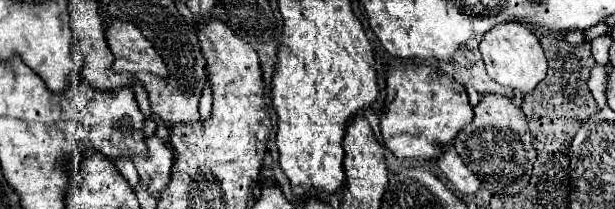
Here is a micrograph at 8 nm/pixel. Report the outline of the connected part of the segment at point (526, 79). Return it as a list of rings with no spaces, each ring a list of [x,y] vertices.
[[[509,22],[495,26],[485,38],[481,40],[481,56],[487,68],[487,74],[501,86],[509,90],[519,90],[521,94],[529,94],[535,86],[545,78],[547,72],[547,58],[537,40],[537,36],[519,22]]]

